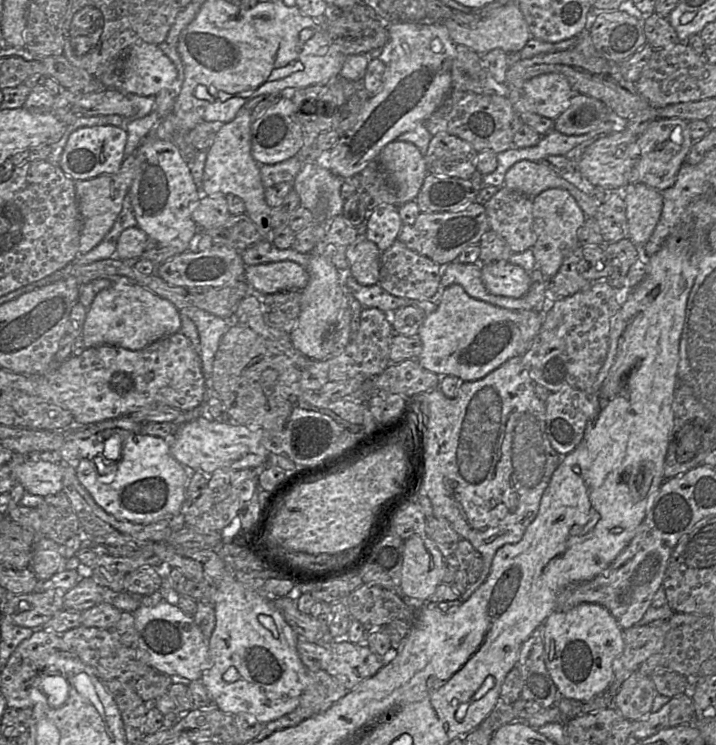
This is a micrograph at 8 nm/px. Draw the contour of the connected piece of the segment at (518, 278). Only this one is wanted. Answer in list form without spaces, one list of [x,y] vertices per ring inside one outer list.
[[[507,261],[481,264],[482,282],[493,295],[521,298],[531,286],[531,277],[521,266]]]

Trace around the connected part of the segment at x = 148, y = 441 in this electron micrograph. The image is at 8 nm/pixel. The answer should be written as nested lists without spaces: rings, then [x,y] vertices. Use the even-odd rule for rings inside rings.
[[[123,430],[118,460],[84,458],[74,462],[73,467],[79,482],[94,501],[119,521],[147,525],[169,519],[185,509],[189,476],[184,466],[171,455],[168,438]]]

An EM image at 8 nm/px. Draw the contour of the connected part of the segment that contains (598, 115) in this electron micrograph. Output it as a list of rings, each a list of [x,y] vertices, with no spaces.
[[[573,94],[568,108],[554,119],[554,130],[565,135],[587,134],[610,118],[611,111],[602,101]]]

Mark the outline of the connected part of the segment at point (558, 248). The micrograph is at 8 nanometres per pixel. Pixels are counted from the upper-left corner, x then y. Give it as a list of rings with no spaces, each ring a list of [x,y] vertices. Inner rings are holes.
[[[549,188],[532,198],[533,229],[535,244],[532,247],[536,266],[549,281],[558,272],[564,258],[576,251],[580,251],[578,230],[585,223],[587,217],[573,196],[562,188]]]

